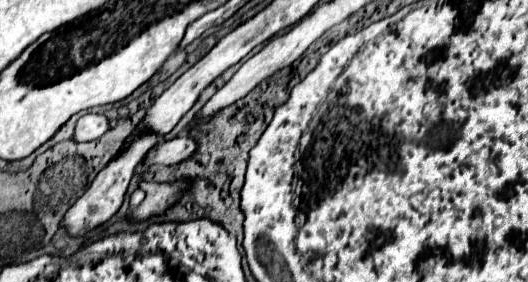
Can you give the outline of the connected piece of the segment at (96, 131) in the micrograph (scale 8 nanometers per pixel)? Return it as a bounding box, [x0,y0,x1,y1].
[75,114,109,142]

